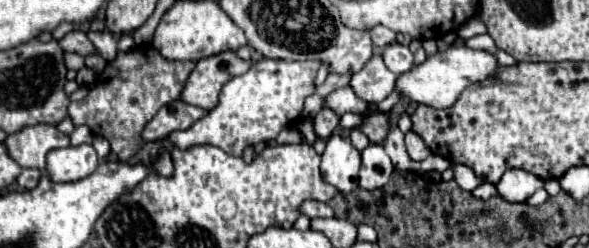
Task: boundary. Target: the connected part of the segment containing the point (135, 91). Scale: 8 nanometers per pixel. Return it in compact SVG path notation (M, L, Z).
M138 47L128 53L120 51L118 57L106 65L88 97L70 103L68 115L76 127L86 125L94 135L106 137L112 145L112 153L120 161L128 161L142 147L140 133L144 125L158 113L162 105L180 99L184 83L194 65L194 61L170 61L154 47Z

